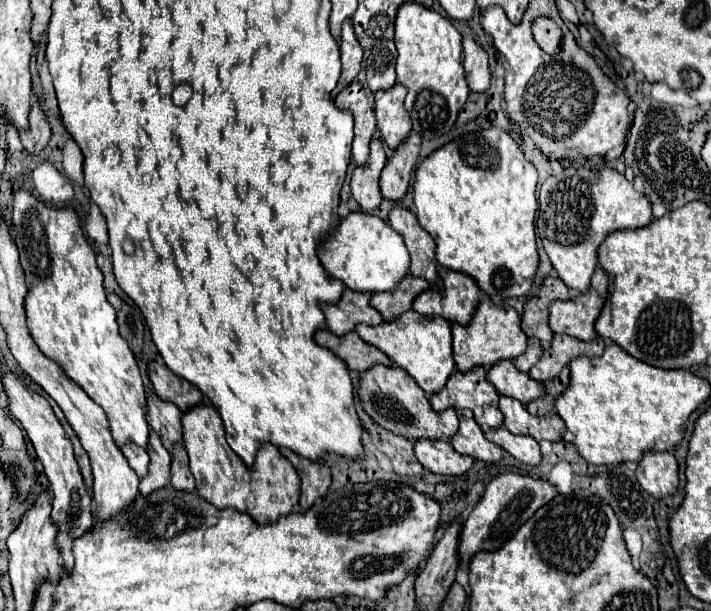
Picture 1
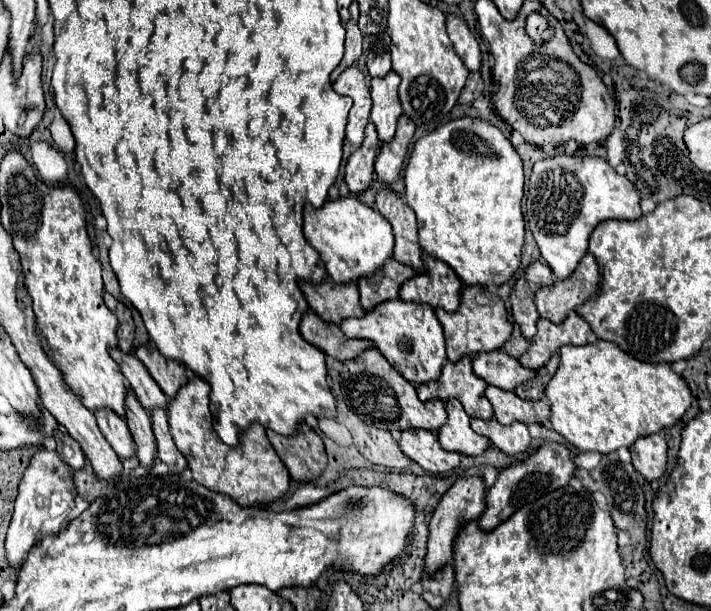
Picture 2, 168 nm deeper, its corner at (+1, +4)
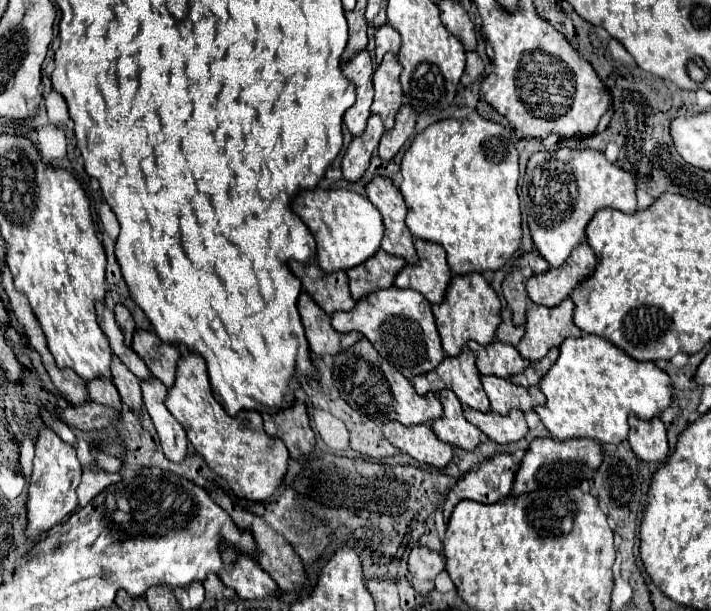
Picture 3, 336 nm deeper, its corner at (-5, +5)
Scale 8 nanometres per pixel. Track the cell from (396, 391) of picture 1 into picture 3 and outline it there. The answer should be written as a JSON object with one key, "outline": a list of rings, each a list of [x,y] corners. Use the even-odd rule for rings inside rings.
{"outline":[[[361,339],[359,343],[355,343],[353,347],[349,347],[347,351],[335,357],[333,377],[341,397],[371,421],[377,423],[399,421],[401,425],[429,425],[433,423],[433,419],[439,419],[443,415],[441,401],[435,397],[435,393],[427,393],[423,397],[417,395],[417,391],[413,391],[413,385],[397,369],[393,369],[387,361],[383,361],[377,349],[367,339]]]}

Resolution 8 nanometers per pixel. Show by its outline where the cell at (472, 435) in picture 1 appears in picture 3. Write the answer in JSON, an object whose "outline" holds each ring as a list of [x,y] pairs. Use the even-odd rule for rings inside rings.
{"outline":[[[445,389],[439,393],[439,401],[443,403],[445,413],[441,419],[433,421],[435,435],[453,447],[473,451],[479,445],[481,431],[463,417],[463,407],[461,407],[457,395],[453,391]]]}

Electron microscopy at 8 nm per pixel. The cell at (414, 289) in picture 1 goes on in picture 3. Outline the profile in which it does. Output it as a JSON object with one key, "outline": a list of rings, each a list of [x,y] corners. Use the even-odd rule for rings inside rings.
{"outline":[[[377,251],[369,261],[347,271],[351,297],[359,301],[363,295],[369,295],[379,289],[393,287],[395,275],[405,267],[405,259],[389,255],[385,251]]]}

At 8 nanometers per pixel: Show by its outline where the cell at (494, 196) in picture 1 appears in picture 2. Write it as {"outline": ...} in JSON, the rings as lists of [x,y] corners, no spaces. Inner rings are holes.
{"outline":[[[457,118],[421,136],[405,166],[405,202],[417,216],[419,246],[445,262],[463,284],[503,284],[511,280],[521,262],[525,224],[521,214],[523,162],[499,128],[485,120]]]}

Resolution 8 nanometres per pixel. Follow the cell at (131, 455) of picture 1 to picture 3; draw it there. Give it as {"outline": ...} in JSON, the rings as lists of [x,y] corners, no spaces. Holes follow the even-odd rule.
{"outline":[[[93,379],[93,383],[89,383],[89,399],[105,405],[105,407],[115,407],[121,413],[121,399],[119,399],[119,391],[115,389],[115,385],[111,381],[105,379]]]}

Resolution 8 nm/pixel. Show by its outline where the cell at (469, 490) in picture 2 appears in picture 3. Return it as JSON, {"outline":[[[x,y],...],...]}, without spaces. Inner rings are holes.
{"outline":[[[495,455],[489,461],[485,461],[477,471],[471,471],[465,477],[461,477],[455,483],[455,487],[447,493],[447,499],[443,505],[445,521],[449,521],[453,507],[463,499],[491,505],[507,497],[511,491],[517,467],[519,463],[513,461],[511,455]]]}

